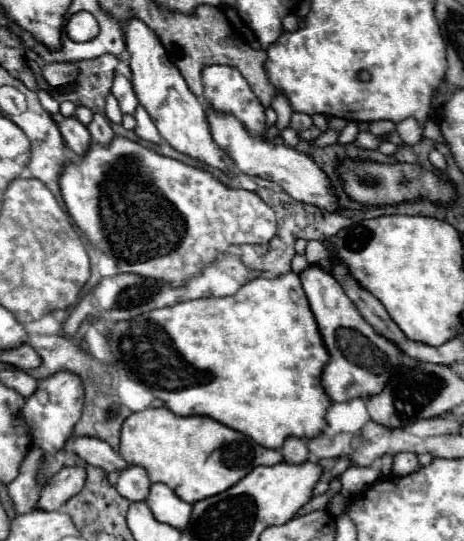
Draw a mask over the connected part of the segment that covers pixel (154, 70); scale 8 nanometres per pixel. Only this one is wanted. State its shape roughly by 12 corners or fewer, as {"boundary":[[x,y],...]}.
{"boundary":[[130,17],[134,93],[164,141],[230,171],[204,105],[158,35]]}

